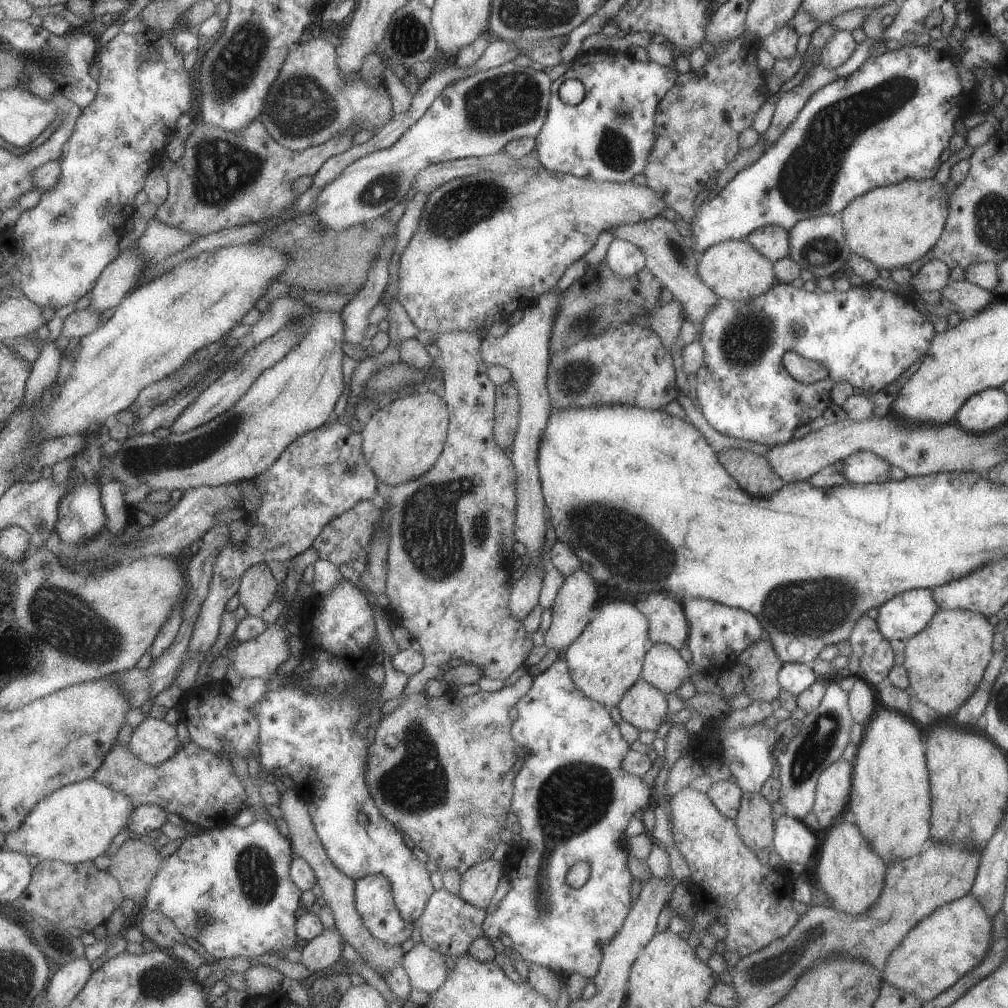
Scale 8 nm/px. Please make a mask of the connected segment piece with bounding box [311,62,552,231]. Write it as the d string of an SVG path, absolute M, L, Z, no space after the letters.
M515 64L488 68L451 81L430 102L423 116L387 148L362 156L346 166L318 192L314 212L323 227L336 231L384 215L401 202L414 178L431 164L501 151L505 143L534 137L548 111L552 82L543 71Z

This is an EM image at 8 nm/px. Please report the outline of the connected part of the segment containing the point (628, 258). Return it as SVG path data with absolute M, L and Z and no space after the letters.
M613 238L606 250L604 260L613 274L628 278L645 268L645 257L632 242Z

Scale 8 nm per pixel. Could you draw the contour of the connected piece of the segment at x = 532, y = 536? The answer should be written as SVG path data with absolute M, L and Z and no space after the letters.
M547 292L539 295L531 305L523 310L523 317L521 320L509 327L503 336L500 336L499 338L486 336L480 339L480 355L483 364L487 366L487 370L505 368L505 370L510 372L511 382L518 390L518 425L511 445L512 453L510 456L515 471L514 491L516 496L513 532L515 543L521 543L524 546L524 554L529 558L529 562L525 566L521 577L514 580L510 586L508 609L510 610L510 615L520 621L523 620L525 615L538 604L537 598L539 598L539 590L541 590L541 581L543 580L545 572L547 572L547 570L544 570L542 567L540 557L542 556L541 552L546 543L545 533L546 524L548 523L548 508L544 503L541 492L536 454L540 436L543 434L550 409L552 408L550 398L548 397L548 390L546 389L547 365L548 360L550 359L550 354L548 353L548 340L552 327L552 318L556 313L558 296L560 294L561 293L557 292Z

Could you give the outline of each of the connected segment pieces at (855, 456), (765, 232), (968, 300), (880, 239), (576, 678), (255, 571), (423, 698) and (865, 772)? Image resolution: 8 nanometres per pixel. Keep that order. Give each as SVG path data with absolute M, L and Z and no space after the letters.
M855 451L843 461L842 473L849 483L884 483L890 478L892 465L869 451Z
M780 226L756 228L743 240L772 263L788 256L788 232Z
M967 279L950 281L940 291L942 297L952 302L963 313L976 314L996 299L995 292L989 292Z
M905 179L856 196L839 213L843 236L851 254L870 260L877 268L907 267L919 260L941 234L948 215L948 195L935 179Z
M607 602L599 606L599 612L583 629L583 632L565 649L563 656L573 684L589 699L610 709L617 706L621 697L639 679L647 649L652 645L648 637L647 619L635 608L633 602Z
M257 563L244 572L236 592L238 603L246 610L247 615L260 616L261 612L274 599L277 583L265 563Z
M524 673L515 683L508 687L503 687L492 693L487 691L477 691L471 696L462 697L455 692L450 692L451 688L446 687L445 692L440 697L431 697L426 689L421 693L403 693L403 701L389 714L380 717L380 721L375 729L373 740L366 744L367 752L364 756L364 779L368 788L369 796L381 816L385 817L400 833L409 836L414 846L422 850L429 858L435 862L437 871L443 872L449 869L456 870L461 874L475 863L491 859L491 854L495 846L499 844L499 833L509 825L505 817L510 813L510 802L512 801L515 772L513 764L517 760L516 742L510 735L512 721L507 715L507 711L523 696L528 688L531 688L532 676Z
M878 707L863 726L864 734L852 764L850 795L846 815L859 829L867 844L889 866L920 853L930 840L930 786L926 769L925 746L915 722L904 714Z

